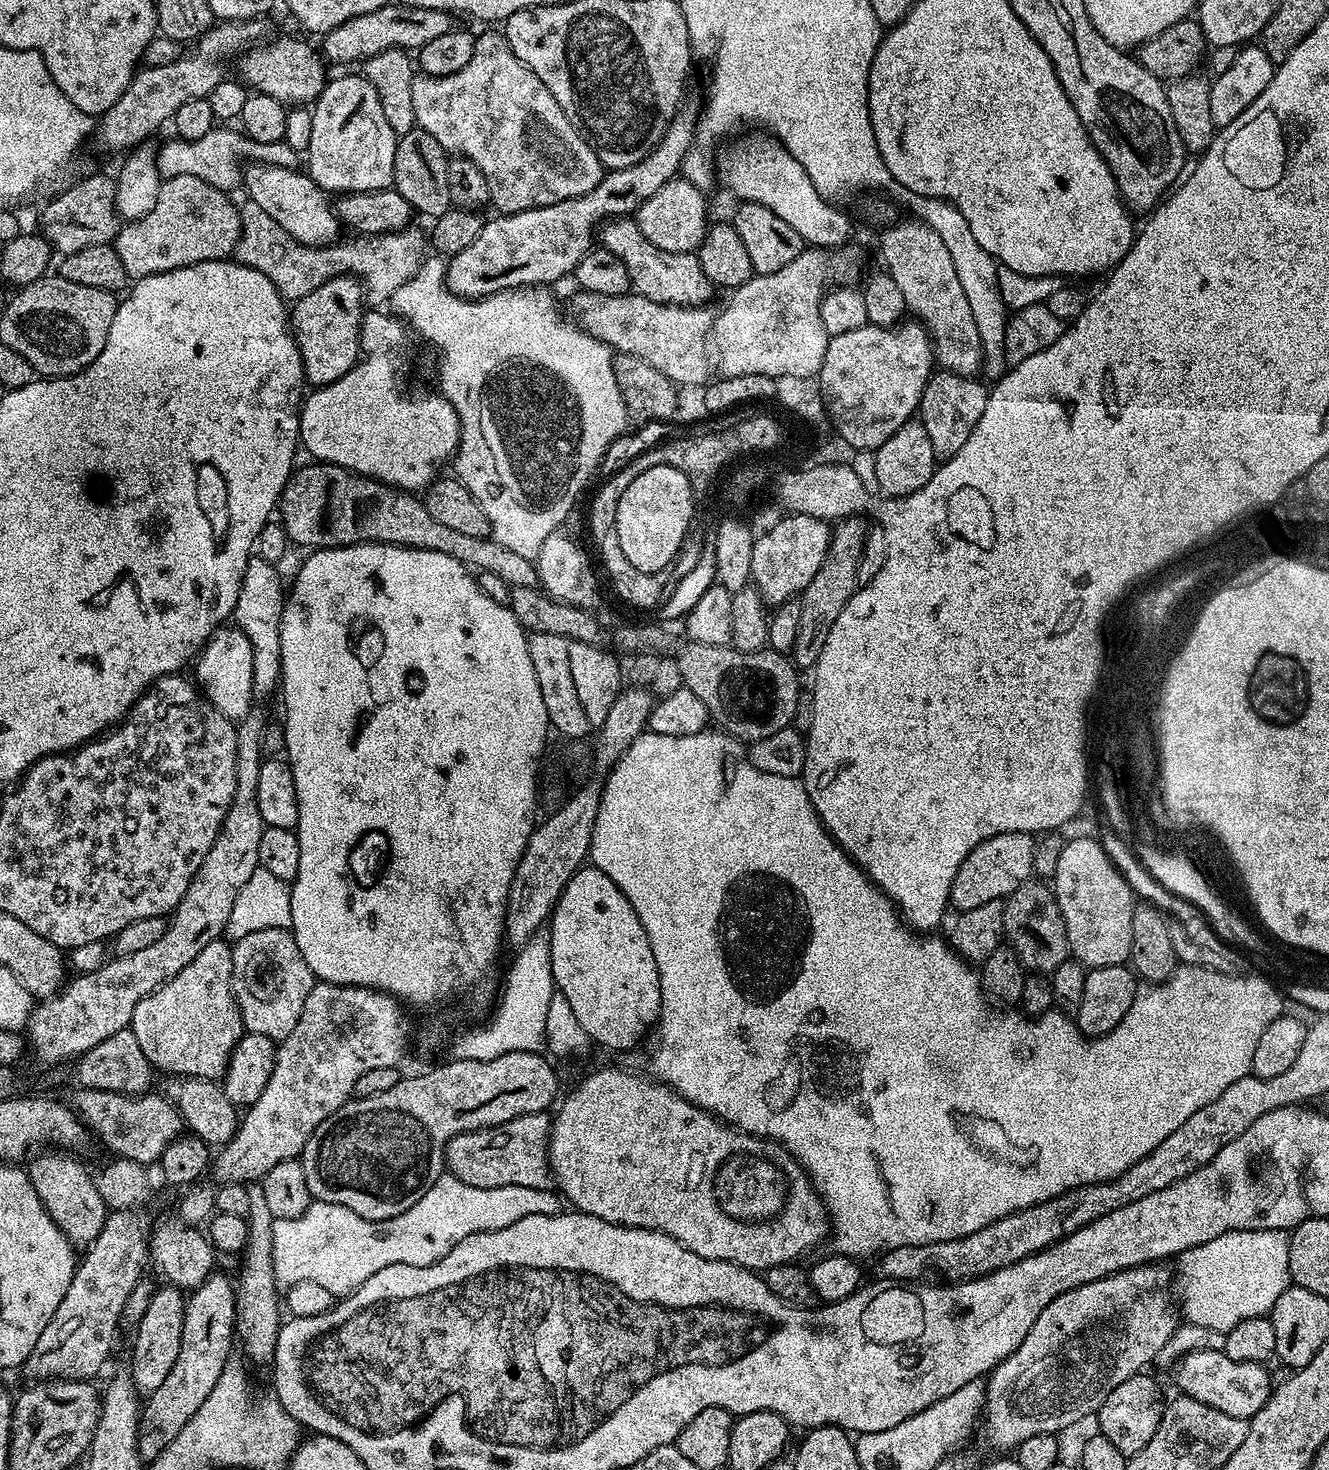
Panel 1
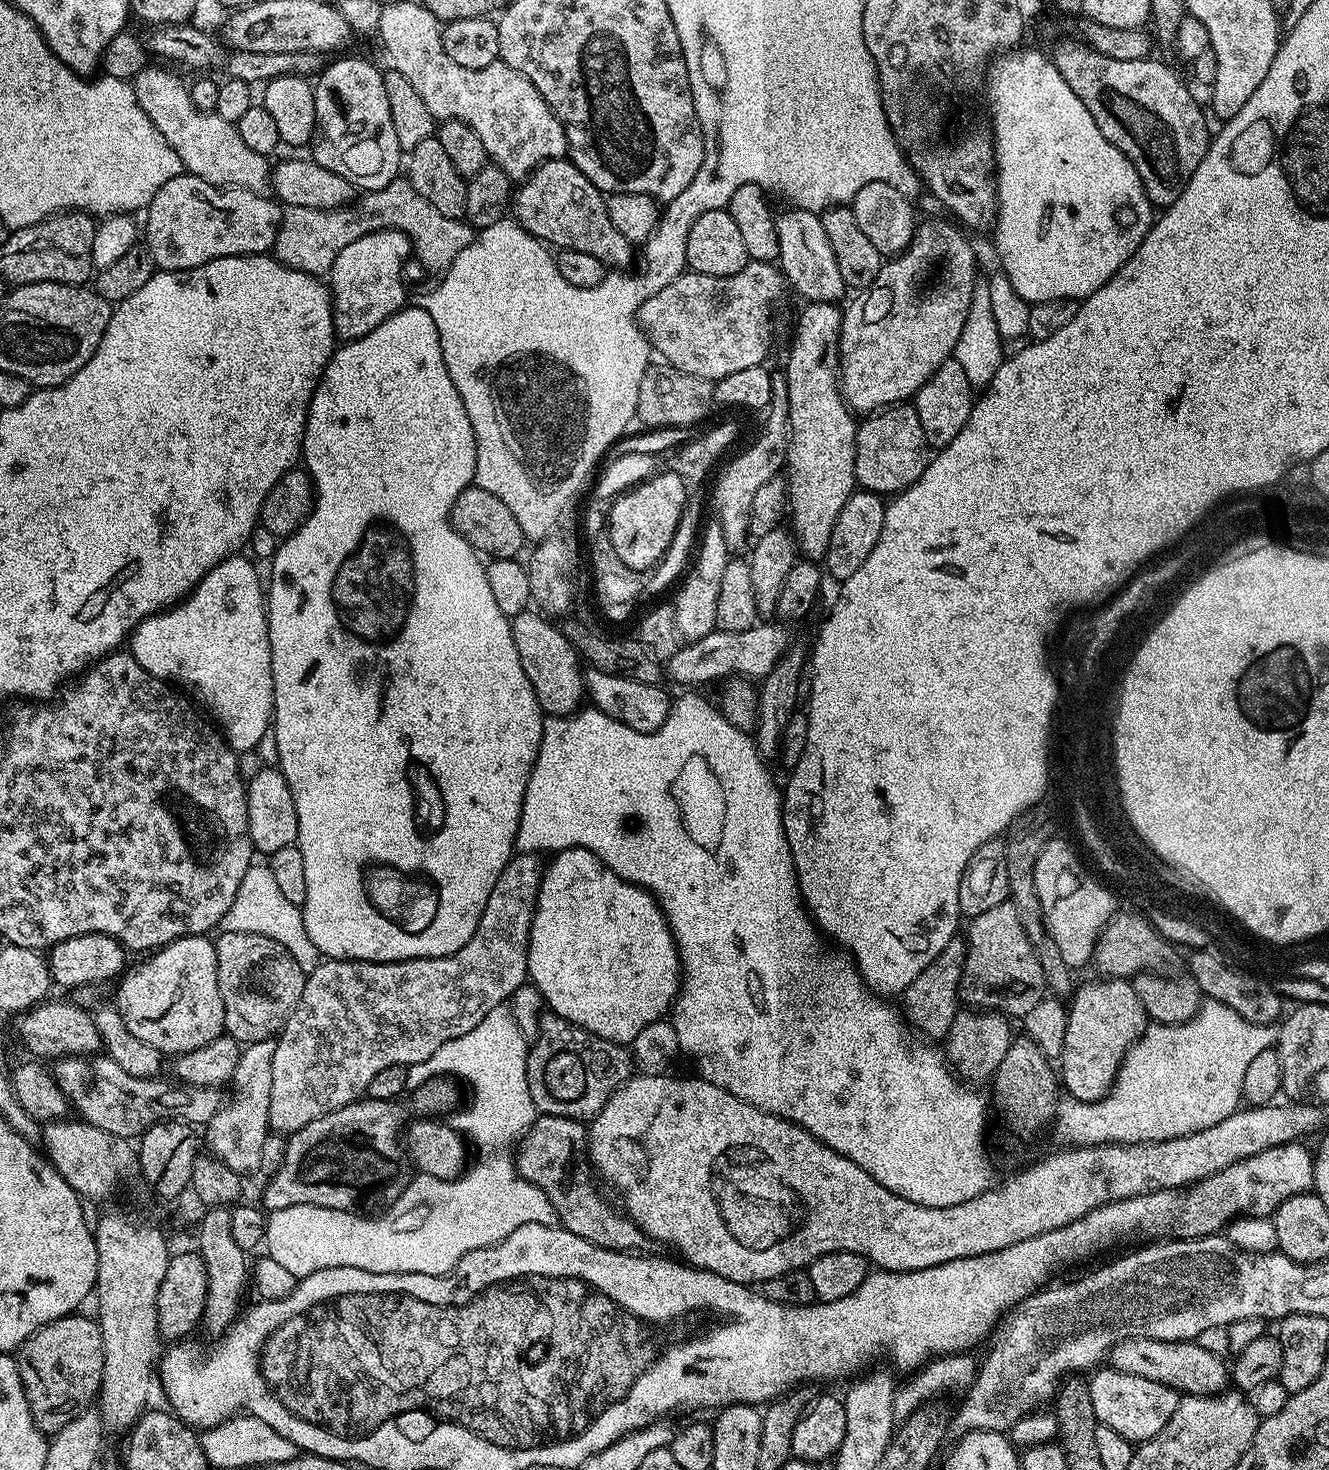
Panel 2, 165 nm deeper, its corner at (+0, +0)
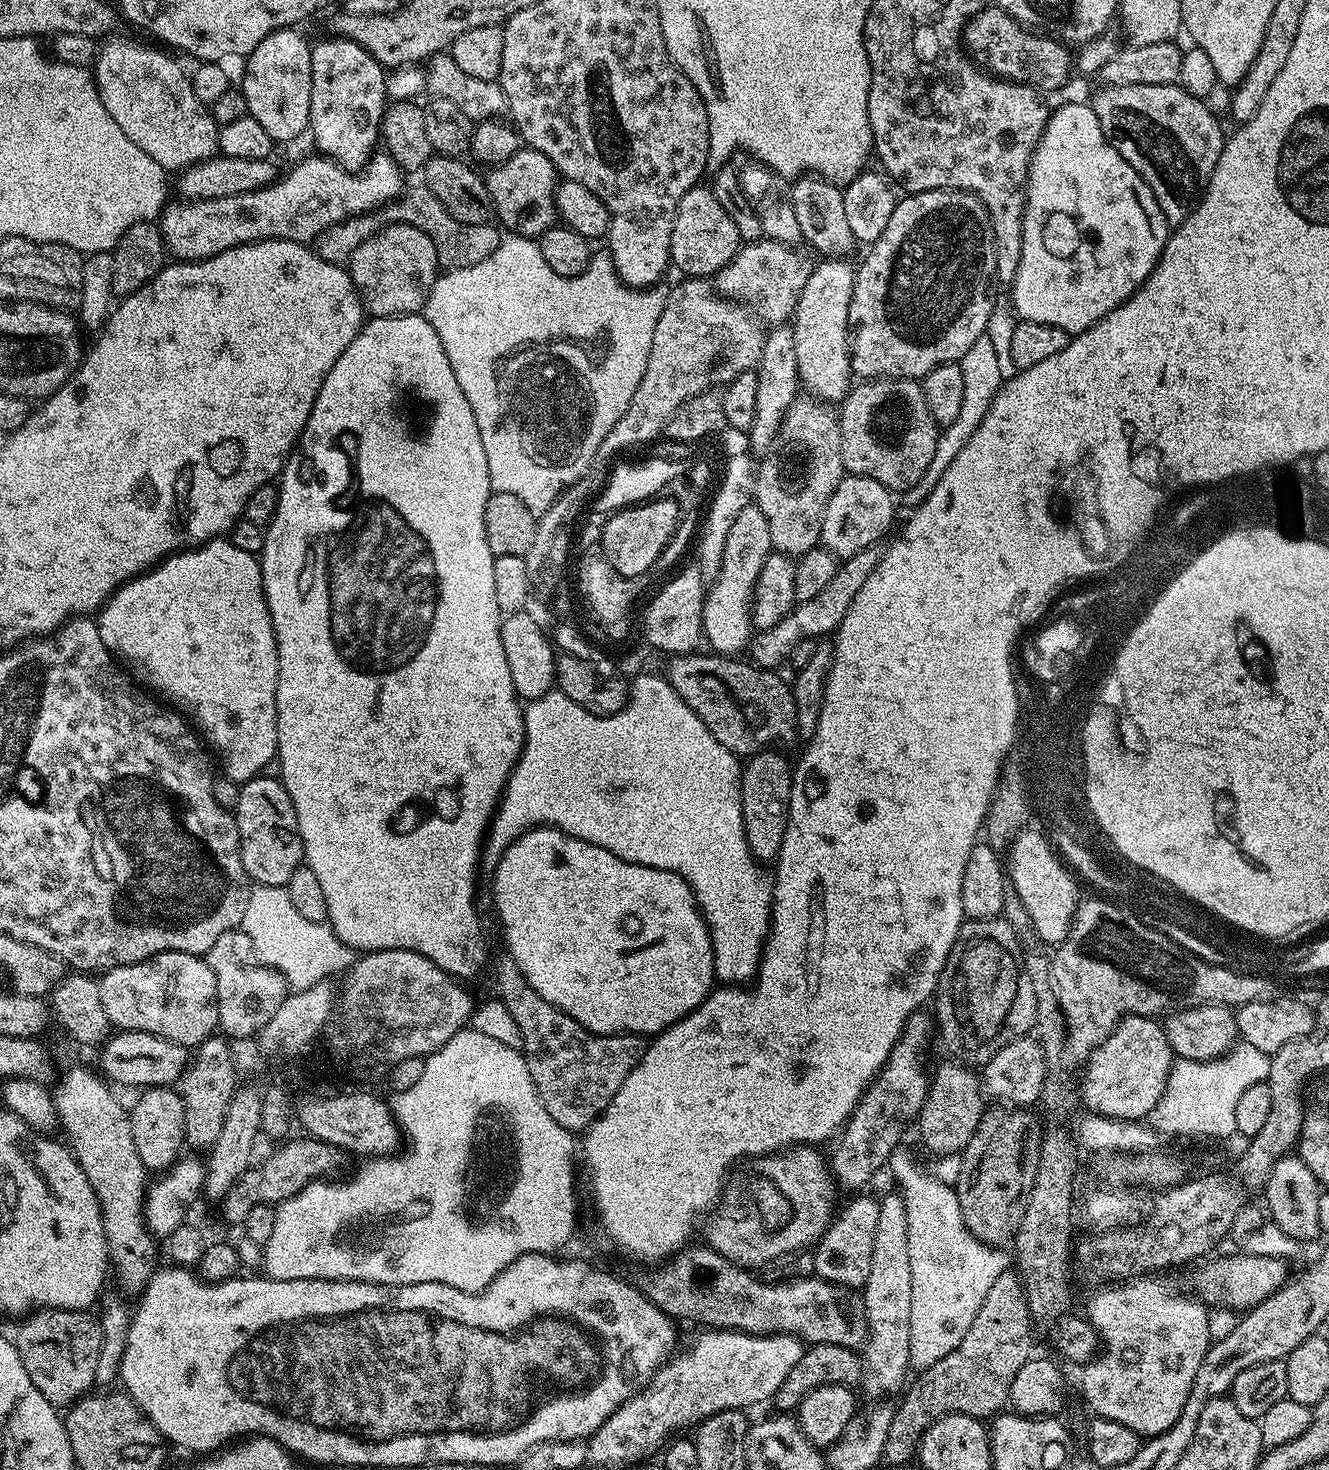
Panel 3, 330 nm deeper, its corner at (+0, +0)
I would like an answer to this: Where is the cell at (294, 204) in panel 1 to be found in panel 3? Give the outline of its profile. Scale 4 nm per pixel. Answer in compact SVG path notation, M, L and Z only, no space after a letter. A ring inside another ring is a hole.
M113 35L99 45L94 63L96 89L110 118L122 126L122 134L134 146L146 150L169 173L176 174L192 164L211 160L220 147L218 125L209 105L194 94L186 68L184 72L175 55L159 47L135 44L120 35Z

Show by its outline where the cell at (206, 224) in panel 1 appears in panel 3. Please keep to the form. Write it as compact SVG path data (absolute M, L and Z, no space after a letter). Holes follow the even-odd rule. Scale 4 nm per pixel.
M377 151L368 160L365 168L359 172L348 172L327 156L311 154L301 164L296 164L288 173L281 175L275 184L259 188L253 192L234 194L230 198L210 198L209 200L184 200L180 204L169 203L158 217L158 227L164 236L164 246L169 253L177 256L177 261L210 260L223 252L231 252L243 244L261 242L287 242L290 244L308 244L322 230L351 216L371 214L393 203L405 191L405 173L394 162L387 151Z

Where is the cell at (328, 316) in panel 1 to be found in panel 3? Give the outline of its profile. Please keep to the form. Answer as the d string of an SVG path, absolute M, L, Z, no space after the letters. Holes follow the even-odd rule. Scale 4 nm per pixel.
M392 222L354 249L346 272L369 317L411 316L423 309L426 293L438 275L438 254L430 234L413 224Z

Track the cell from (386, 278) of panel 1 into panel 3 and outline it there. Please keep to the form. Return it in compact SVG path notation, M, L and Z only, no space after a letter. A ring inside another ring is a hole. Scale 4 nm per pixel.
M423 186L411 188L409 187L399 199L387 205L383 210L362 216L351 216L349 220L343 220L341 224L335 224L322 230L314 241L314 251L317 257L334 266L343 265L351 258L352 252L358 245L366 242L366 238L379 232L389 222L413 224L426 234L430 234L430 242L434 242L434 250L438 254L438 265L444 270L474 266L474 262L482 262L486 258L490 258L490 254L494 254L494 250L498 250L502 232L495 223L467 224L466 222L458 222L458 218L450 215L446 206L442 206L442 202L438 202L438 198L434 198L434 194L429 188Z

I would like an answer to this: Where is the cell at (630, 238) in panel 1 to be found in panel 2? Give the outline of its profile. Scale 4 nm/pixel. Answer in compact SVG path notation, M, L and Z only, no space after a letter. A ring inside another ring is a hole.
M567 158L539 164L515 189L510 212L515 223L527 230L528 235L544 241L553 249L591 254L612 270L624 270L633 263L634 245L614 230L607 199Z

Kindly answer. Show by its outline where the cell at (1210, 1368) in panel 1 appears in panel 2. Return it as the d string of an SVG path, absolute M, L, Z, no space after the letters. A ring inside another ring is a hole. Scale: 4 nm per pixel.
M1128 1336L1117 1342L1110 1353L1110 1367L1115 1372L1150 1378L1175 1388L1177 1393L1190 1396L1215 1396L1230 1384L1230 1368L1210 1350L1202 1350L1198 1342L1186 1340L1155 1340L1145 1336Z

